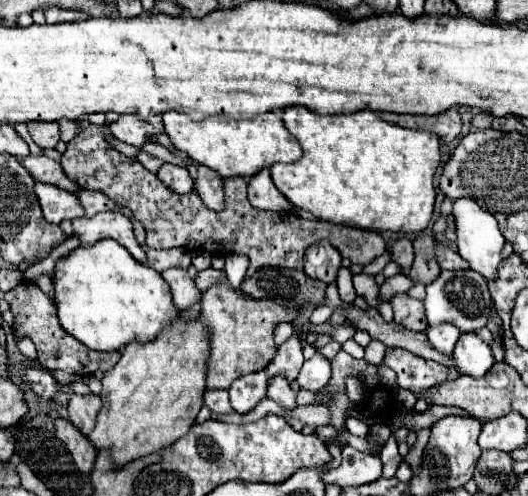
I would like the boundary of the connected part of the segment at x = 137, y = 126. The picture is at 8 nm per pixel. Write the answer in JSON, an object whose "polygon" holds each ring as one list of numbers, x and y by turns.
{"polygon":[[121,115,115,123,109,123,111,135,123,143,135,145,135,147,143,147,149,141,149,135,159,133,155,127,151,127,145,121,139,119,131,119,127,115]]}

